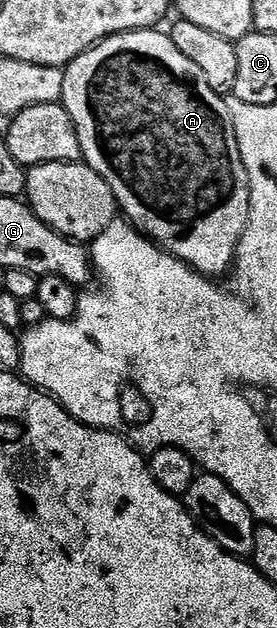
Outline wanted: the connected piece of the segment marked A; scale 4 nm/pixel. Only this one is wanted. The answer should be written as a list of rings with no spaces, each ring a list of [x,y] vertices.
[[[145,30],[142,32],[119,32],[101,40],[90,50],[86,50],[74,62],[64,69],[64,95],[62,103],[70,114],[74,126],[78,130],[78,142],[82,146],[83,163],[89,164],[101,178],[114,190],[114,198],[119,211],[133,224],[141,234],[148,237],[152,243],[163,248],[165,252],[176,256],[183,264],[199,272],[201,276],[220,278],[224,271],[233,267],[236,251],[244,232],[250,226],[248,216],[253,215],[252,194],[253,185],[248,178],[248,171],[242,162],[242,154],[238,150],[238,138],[234,134],[234,122],[230,118],[228,101],[225,97],[210,90],[210,82],[202,75],[202,70],[178,46],[174,46],[171,35],[167,31]]]

